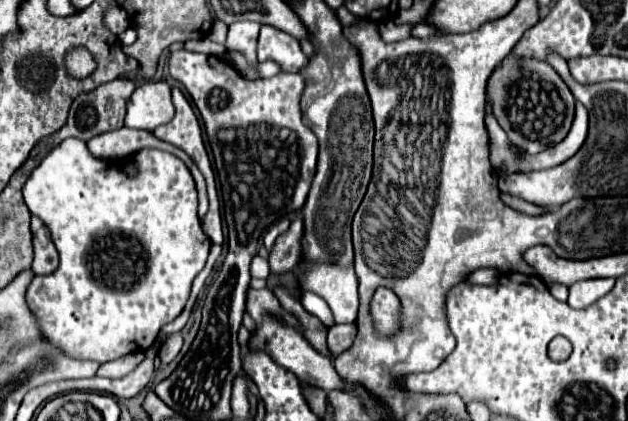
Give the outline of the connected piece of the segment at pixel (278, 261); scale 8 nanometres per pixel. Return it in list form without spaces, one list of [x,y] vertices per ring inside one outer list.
[[[295,219],[285,231],[285,235],[279,235],[275,245],[269,251],[269,269],[271,273],[287,273],[293,271],[299,263],[299,249],[301,249],[301,237],[303,237],[303,221]]]

